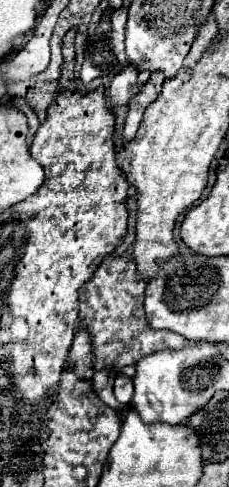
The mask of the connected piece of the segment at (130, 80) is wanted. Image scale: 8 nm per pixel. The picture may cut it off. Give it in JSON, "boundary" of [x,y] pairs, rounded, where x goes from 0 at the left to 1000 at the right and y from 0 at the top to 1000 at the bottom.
{"boundary":[[[568,133],[550,142],[533,142],[533,150],[515,150],[498,162],[489,162],[489,175],[480,175],[480,211],[498,220],[524,220],[524,216],[559,216],[568,203],[585,195],[603,195],[611,187],[611,175],[603,175],[603,146],[568,142]]]}

